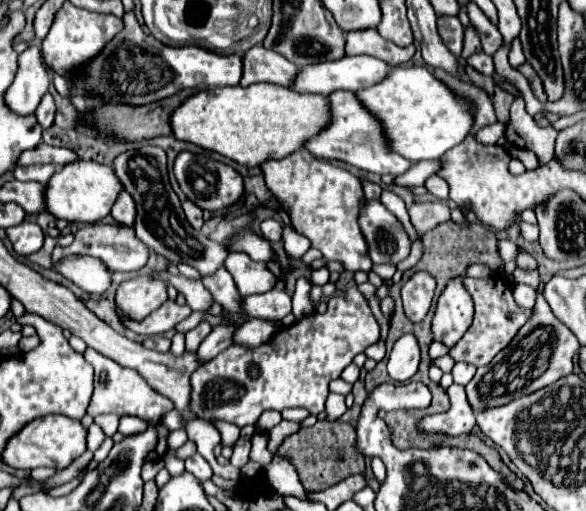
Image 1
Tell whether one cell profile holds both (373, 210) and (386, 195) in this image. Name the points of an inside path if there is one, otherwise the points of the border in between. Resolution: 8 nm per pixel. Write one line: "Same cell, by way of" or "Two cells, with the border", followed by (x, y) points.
Two cells, with the border (379, 200), (403, 224), (411, 244)

